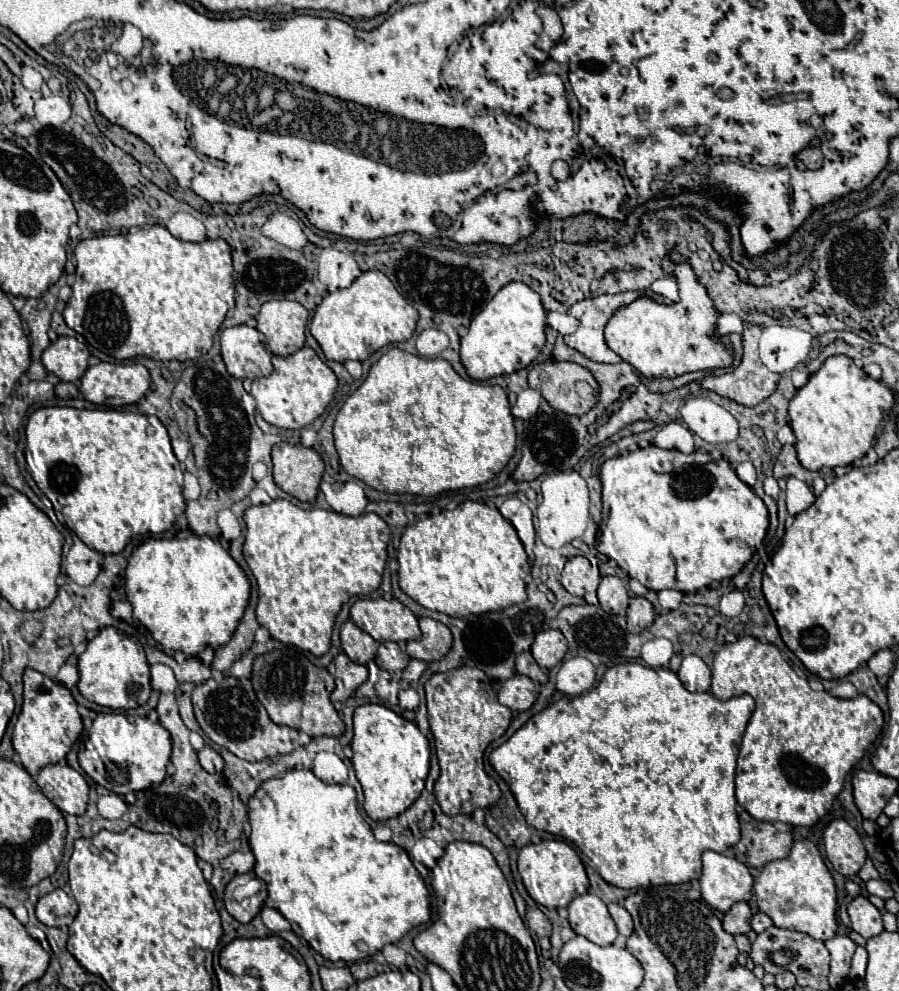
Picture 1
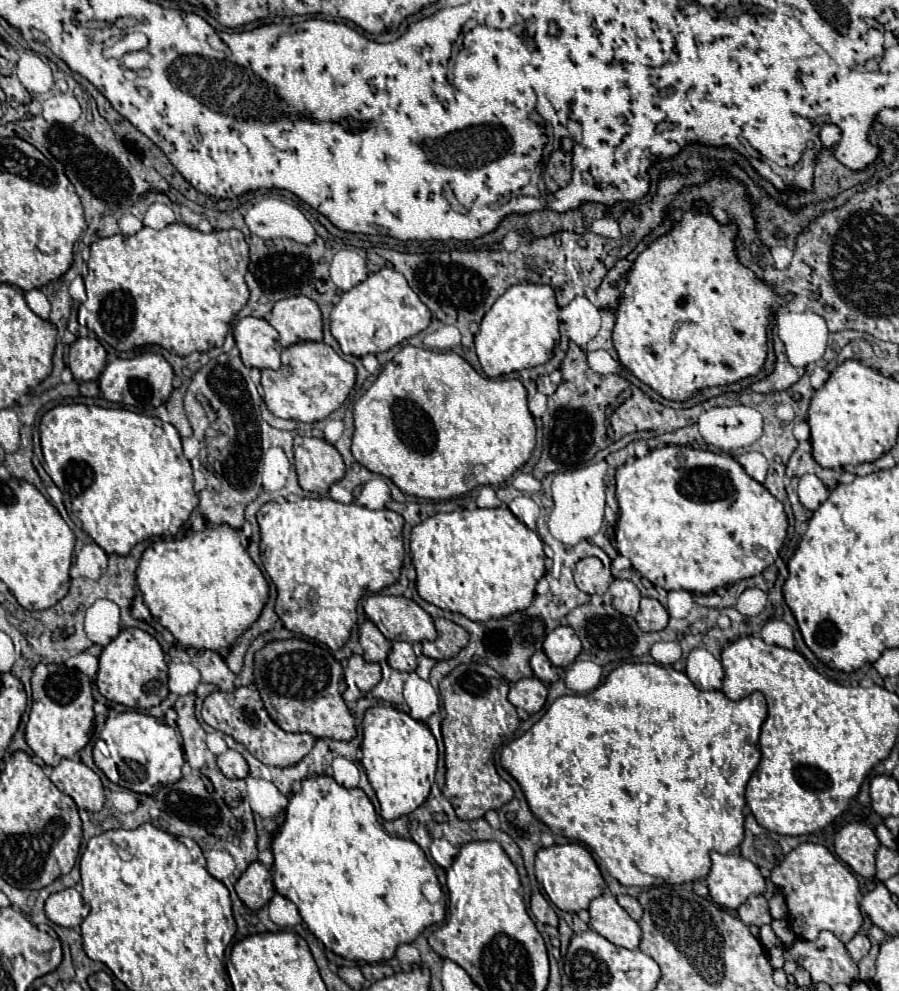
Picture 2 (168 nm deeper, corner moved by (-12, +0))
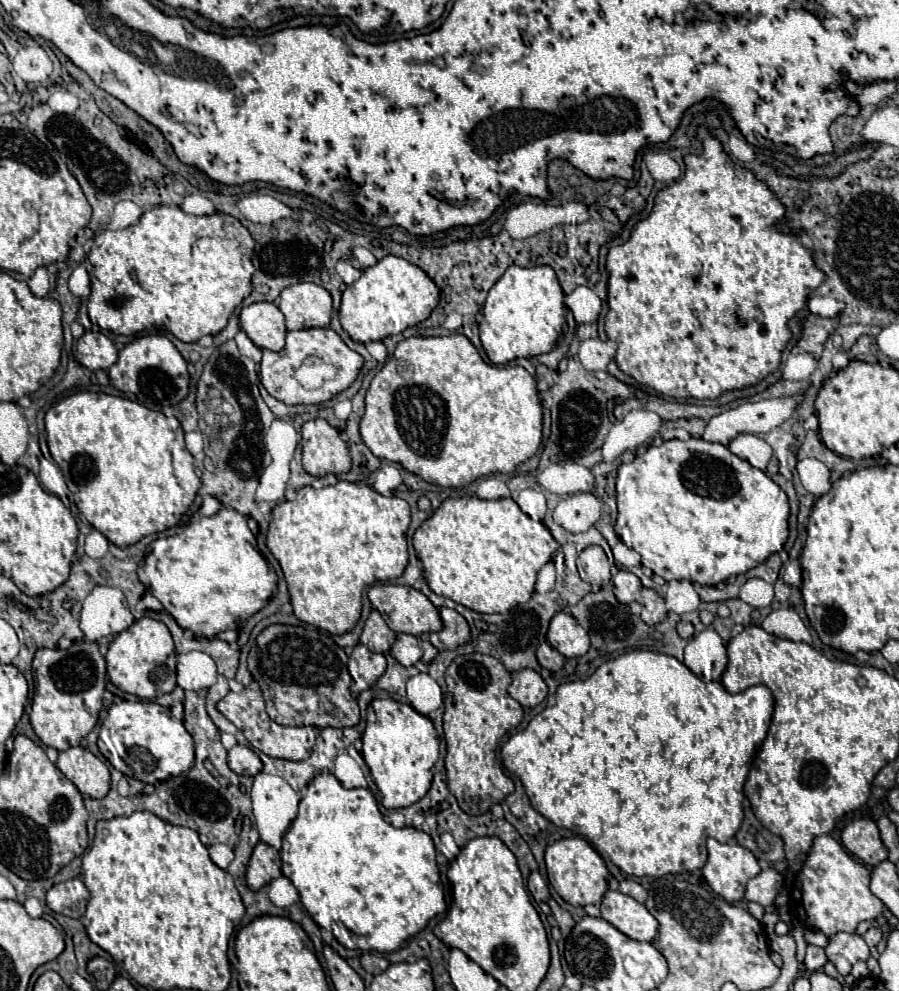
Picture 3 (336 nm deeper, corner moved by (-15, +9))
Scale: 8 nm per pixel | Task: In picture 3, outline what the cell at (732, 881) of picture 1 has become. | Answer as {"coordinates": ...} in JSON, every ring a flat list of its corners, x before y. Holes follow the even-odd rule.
{"coordinates":[[714,838,706,842,708,860,702,868,702,876,708,886,726,902,738,902,744,898,746,882,760,872,754,854,740,844,722,844]]}

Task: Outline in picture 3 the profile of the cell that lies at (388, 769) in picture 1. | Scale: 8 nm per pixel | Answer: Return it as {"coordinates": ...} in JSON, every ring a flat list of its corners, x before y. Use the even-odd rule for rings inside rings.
{"coordinates":[[392,698,372,700,368,704,368,722,362,736,362,756,380,790,382,806,388,810,406,808,418,802,432,784,432,766,438,760,438,734,430,718,418,714,412,706]]}

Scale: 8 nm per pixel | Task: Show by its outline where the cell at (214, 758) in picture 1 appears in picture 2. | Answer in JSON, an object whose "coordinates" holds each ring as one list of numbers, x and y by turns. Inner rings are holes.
{"coordinates":[[227,749,225,753,221,753,217,757,217,765,219,765,221,773,229,779,245,779,247,773,249,773,249,767,247,767,245,759,233,749]]}

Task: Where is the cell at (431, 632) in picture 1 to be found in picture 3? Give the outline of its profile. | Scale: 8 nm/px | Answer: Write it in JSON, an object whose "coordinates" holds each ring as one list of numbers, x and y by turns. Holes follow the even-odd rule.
{"coordinates":[[440,608,440,616,444,622,444,628,440,632,430,634,430,642,434,648,438,648,440,652,456,650,458,646,470,640,470,626,462,614,450,608]]}

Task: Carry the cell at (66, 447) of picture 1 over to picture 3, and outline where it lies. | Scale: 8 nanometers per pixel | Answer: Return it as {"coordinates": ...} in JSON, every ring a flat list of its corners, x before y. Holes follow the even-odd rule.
{"coordinates":[[78,392,52,406,44,420,50,454,66,478,78,510,112,544,126,548,148,534,172,528,194,502,200,478,194,472,194,458,184,446,184,432,176,418,148,410,128,398,104,392]]}

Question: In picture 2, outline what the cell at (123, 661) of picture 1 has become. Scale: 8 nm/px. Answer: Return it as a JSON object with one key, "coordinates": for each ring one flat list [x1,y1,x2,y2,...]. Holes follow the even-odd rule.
{"coordinates":[[127,627,113,643,105,645,99,655,99,671,95,681,99,693,113,703,121,703,135,709,151,709,159,705,167,695,167,661,161,645,149,633]]}

